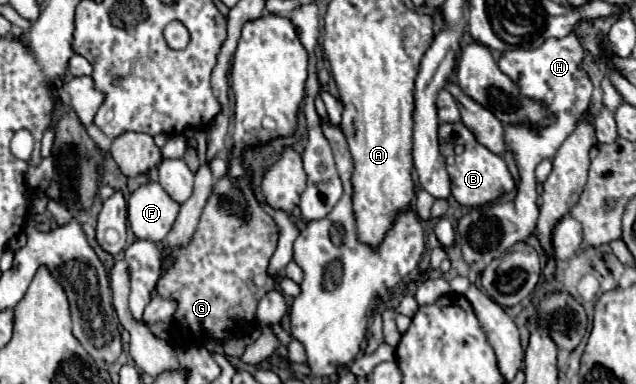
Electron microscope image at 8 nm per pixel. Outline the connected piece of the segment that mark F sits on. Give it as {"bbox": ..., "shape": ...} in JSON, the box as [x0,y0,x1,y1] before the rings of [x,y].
{"bbox":[128,181,180,243],"shape":[[[156,181],[140,185],[128,197],[130,229],[136,237],[148,237],[156,243],[166,239],[178,211],[180,205],[176,205]]]}

